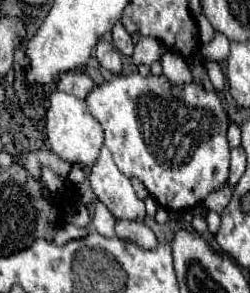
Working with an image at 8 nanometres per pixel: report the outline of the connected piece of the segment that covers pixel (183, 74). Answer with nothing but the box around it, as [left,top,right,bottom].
[161,52,193,84]

